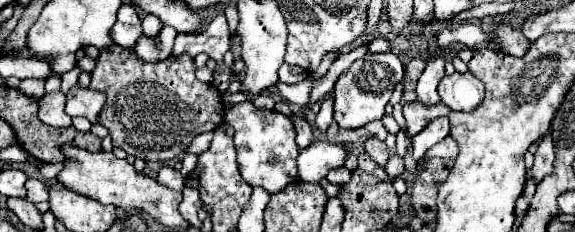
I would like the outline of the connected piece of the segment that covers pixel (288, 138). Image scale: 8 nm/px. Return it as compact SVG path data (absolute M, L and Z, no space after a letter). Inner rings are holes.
M243 101L227 109L225 123L229 123L235 129L233 141L237 149L237 165L239 165L241 177L251 187L263 187L273 195L277 191L283 191L289 183L297 179L299 145L295 143L291 117L281 115L277 111L257 109L253 103Z

